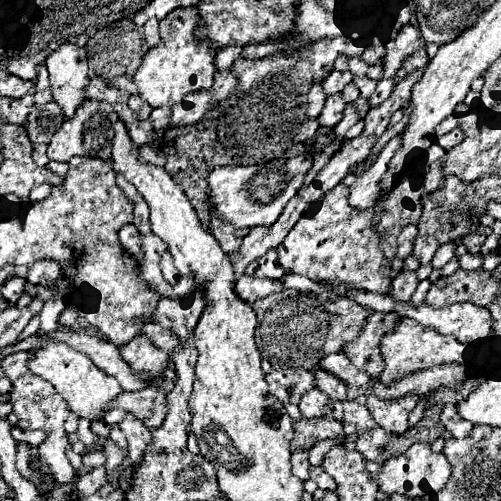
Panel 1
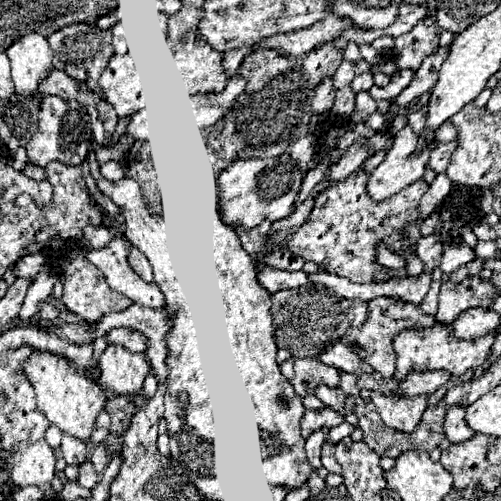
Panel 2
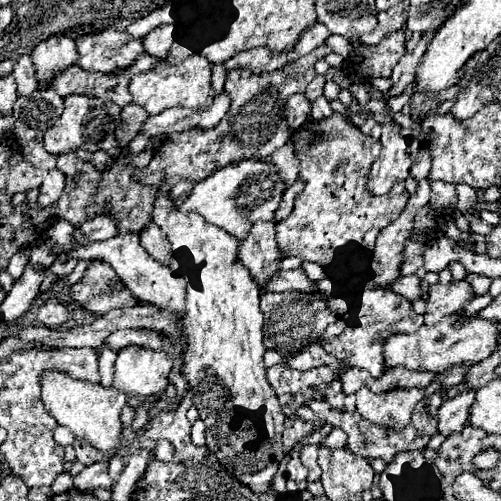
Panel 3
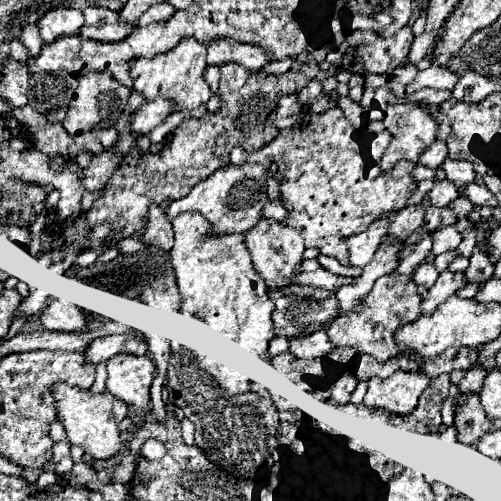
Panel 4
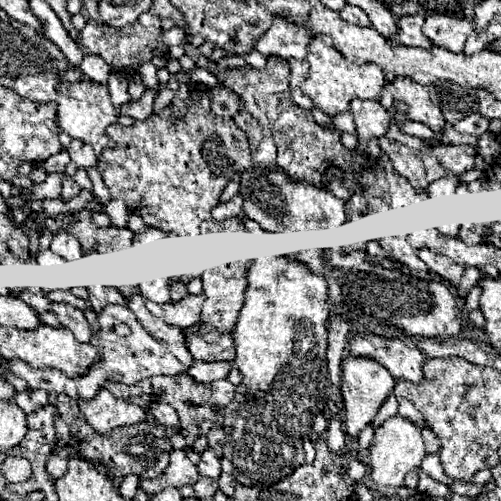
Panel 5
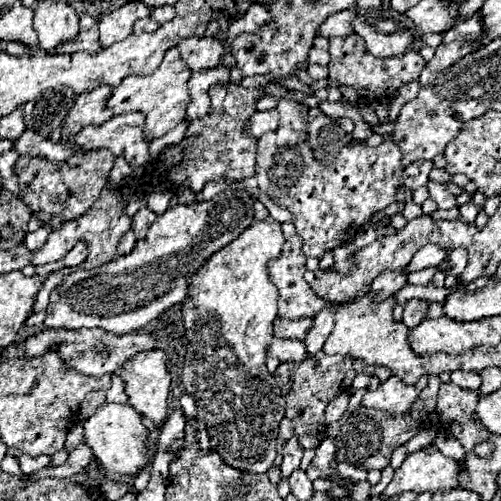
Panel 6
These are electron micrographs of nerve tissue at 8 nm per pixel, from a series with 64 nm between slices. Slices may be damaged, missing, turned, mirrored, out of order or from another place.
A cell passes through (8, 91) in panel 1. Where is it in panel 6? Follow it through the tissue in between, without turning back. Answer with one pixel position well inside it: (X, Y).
(13, 126)

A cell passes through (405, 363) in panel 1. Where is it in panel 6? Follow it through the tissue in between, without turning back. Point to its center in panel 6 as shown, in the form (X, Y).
(434, 336)

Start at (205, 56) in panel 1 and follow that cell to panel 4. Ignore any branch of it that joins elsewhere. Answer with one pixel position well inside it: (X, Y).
(181, 75)

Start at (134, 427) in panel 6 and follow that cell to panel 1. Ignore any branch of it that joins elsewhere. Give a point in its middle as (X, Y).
(87, 389)

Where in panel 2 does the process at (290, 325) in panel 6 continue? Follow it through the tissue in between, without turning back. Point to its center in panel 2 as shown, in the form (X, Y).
(305, 320)

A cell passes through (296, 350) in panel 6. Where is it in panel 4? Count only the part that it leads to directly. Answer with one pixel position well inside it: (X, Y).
(309, 347)

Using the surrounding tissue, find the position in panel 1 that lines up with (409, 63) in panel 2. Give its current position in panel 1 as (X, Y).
(394, 71)

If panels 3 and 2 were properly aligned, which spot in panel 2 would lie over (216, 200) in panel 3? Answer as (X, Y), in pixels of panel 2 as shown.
(228, 199)

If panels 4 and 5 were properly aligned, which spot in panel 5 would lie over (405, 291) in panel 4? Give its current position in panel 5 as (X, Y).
(102, 321)

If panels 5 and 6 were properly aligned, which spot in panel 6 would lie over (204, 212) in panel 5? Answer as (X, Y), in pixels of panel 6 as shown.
(301, 227)

